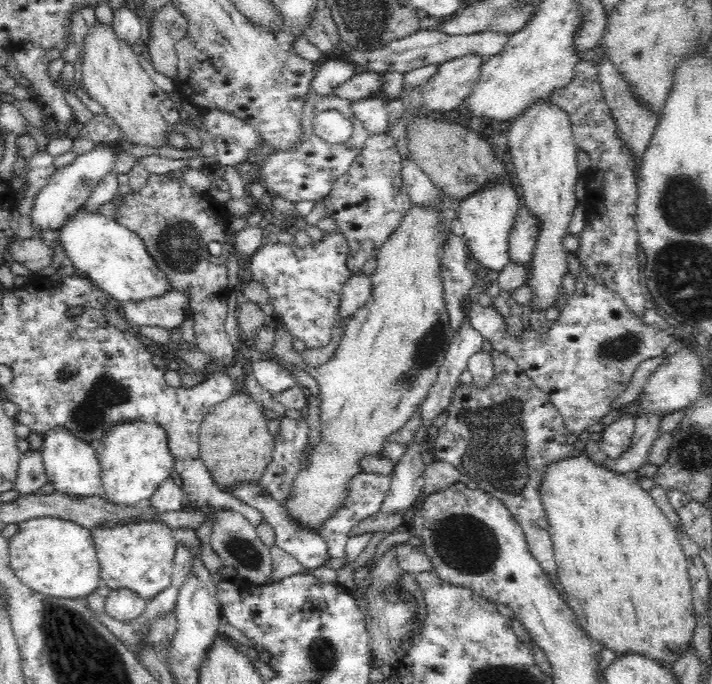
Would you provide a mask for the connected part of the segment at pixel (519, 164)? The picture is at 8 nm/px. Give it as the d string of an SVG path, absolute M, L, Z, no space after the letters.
M550 97L536 102L511 121L506 131L509 148L508 163L516 171L522 188L522 206L533 214L541 227L530 262L526 264L526 285L531 288L534 298L529 303L532 310L546 310L556 307L562 280L568 272L568 251L562 242L570 237L568 224L574 216L579 200L574 192L580 176L577 166L577 148L568 113L560 107L550 105Z

